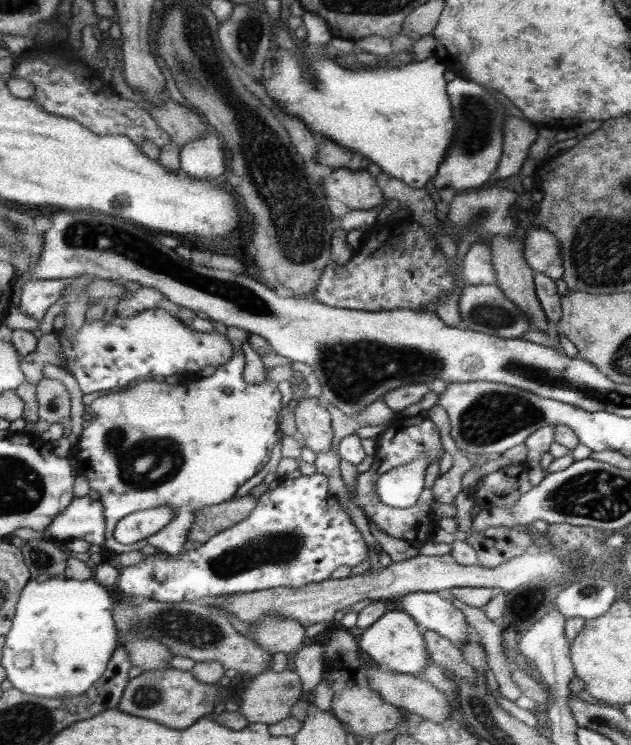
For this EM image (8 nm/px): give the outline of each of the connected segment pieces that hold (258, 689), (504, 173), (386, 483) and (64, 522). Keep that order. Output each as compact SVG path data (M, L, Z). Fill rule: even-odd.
M284 669L282 672L266 670L249 678L243 686L244 691L240 696L242 705L238 711L248 722L266 722L274 724L280 720L291 717L291 708L302 696L302 683L298 673Z
M508 116L503 133L503 153L497 172L500 178L510 178L522 171L530 146L538 138L538 132L530 122Z
M416 455L416 459L378 476L374 492L378 493L380 501L383 501L387 508L410 508L423 491L428 466L430 455Z
M85 495L74 497L43 532L51 540L67 542L71 539L82 539L102 547L105 530L106 520L102 502Z

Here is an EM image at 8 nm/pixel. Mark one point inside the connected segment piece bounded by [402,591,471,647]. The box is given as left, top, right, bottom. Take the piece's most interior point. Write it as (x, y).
(433, 611)

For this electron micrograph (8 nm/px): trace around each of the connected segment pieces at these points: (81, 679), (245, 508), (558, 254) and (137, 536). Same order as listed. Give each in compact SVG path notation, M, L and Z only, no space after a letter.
M39 578L31 579L27 582L26 587L22 590L16 613L10 630L5 634L5 644L2 652L2 666L6 670L7 679L12 686L24 692L24 694L34 694L34 696L46 696L46 698L66 698L66 696L78 696L84 694L102 675L108 666L109 660L113 653L117 650L118 633L116 630L116 621L114 621L113 611L115 608L115 600L110 596L106 587L97 584L92 578L89 580L75 580L58 578L46 578L42 582Z
M248 494L240 496L240 498L234 496L229 501L220 504L200 507L194 511L194 523L188 531L188 540L205 543L211 536L248 518L250 512L254 510L256 502L258 502L258 498Z
M544 228L528 230L524 240L524 257L535 272L542 272L555 281L564 274L562 247L558 238Z
M172 506L138 510L118 520L113 536L122 544L138 543L164 528L174 517Z

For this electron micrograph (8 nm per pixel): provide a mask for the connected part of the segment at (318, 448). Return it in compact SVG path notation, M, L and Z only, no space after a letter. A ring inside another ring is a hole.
M314 397L299 400L295 410L298 437L315 454L328 452L331 448L333 431L330 412Z

